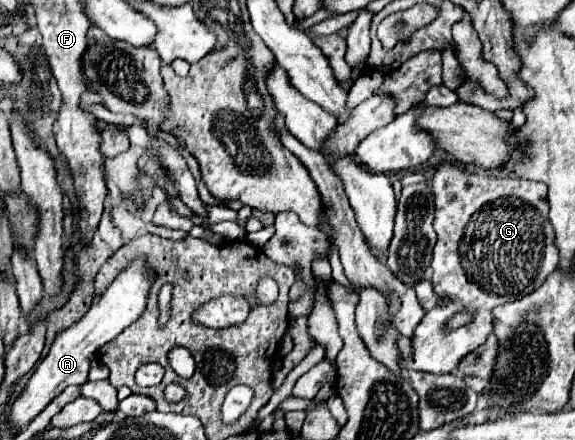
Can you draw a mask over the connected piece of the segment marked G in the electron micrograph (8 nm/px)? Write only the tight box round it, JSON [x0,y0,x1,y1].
[399,163,559,375]

